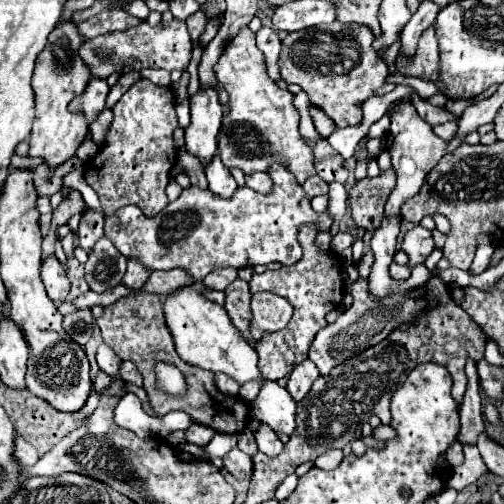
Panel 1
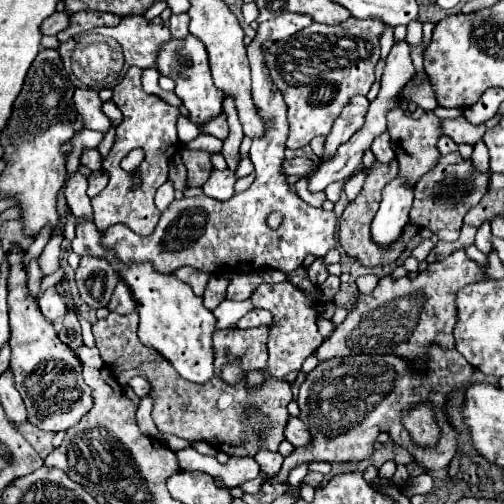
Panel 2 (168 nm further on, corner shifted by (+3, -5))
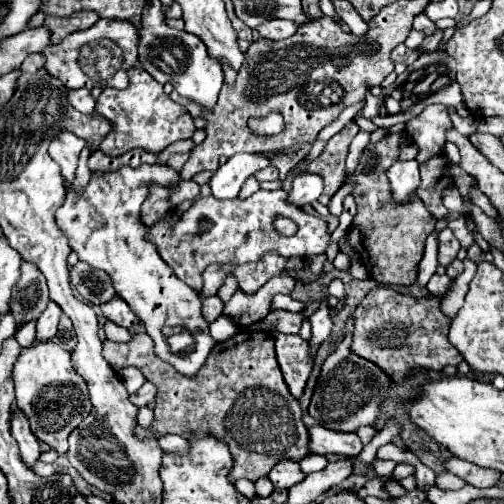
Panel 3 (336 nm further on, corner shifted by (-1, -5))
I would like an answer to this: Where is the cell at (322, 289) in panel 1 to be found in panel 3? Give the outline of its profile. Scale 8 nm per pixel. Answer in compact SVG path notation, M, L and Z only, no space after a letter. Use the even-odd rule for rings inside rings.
M276 334L276 356L284 380L294 398L300 398L306 386L306 380L312 370L312 360L308 356L310 344L302 340L298 334Z

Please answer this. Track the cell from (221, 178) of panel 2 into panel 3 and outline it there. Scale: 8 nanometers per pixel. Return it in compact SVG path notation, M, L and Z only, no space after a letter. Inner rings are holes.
M234 154L234 156L230 156L228 162L222 164L210 180L212 196L218 200L236 198L244 180L248 176L252 176L256 170L262 170L266 166L270 166L268 154Z

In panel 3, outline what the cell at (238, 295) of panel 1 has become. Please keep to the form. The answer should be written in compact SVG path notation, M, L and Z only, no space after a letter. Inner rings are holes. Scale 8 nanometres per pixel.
M272 310L268 314L268 318L264 318L262 322L258 322L254 326L264 328L264 330L268 330L270 326L276 326L282 334L298 334L304 320L306 320L304 314L294 314L288 310Z

